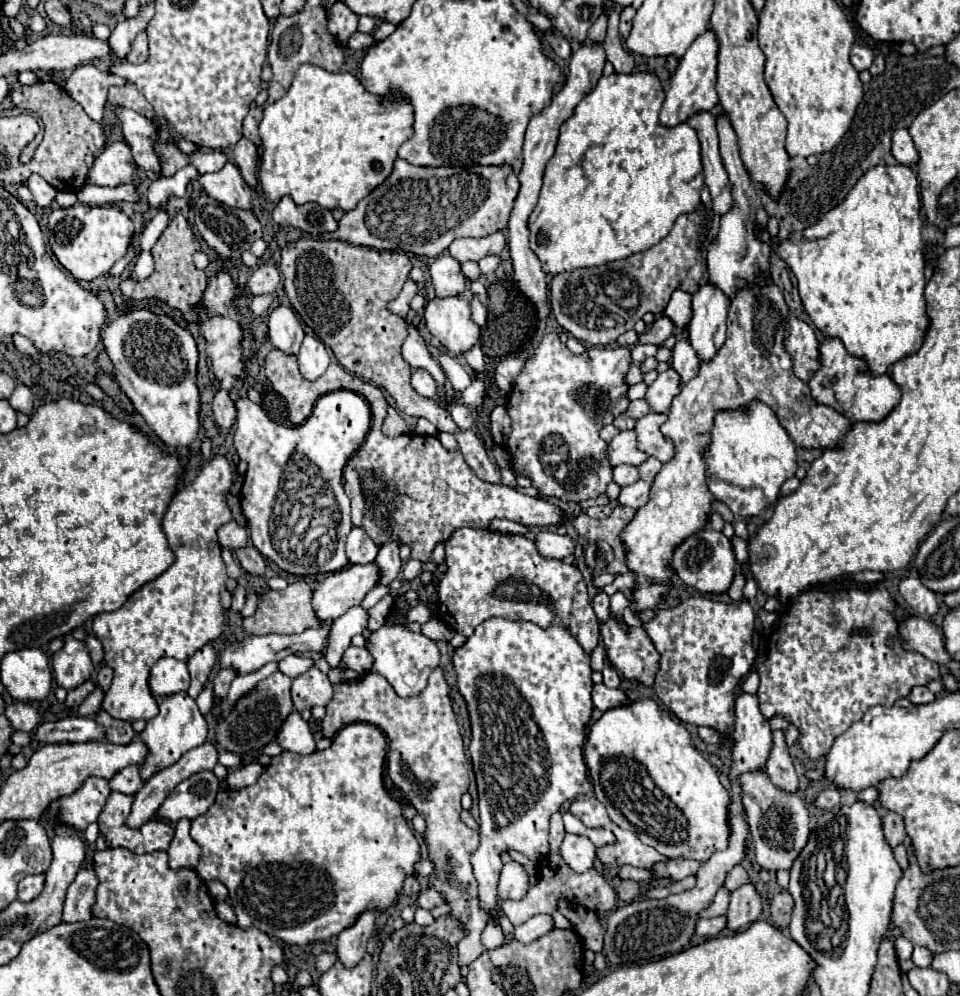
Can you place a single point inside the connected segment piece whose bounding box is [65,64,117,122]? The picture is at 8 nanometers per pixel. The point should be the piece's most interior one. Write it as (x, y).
(88, 86)

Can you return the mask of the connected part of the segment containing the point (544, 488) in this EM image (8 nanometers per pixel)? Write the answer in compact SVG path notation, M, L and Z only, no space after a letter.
M555 332L545 334L541 344L535 348L533 356L525 362L521 374L515 380L513 392L509 396L507 412L511 418L511 436L505 442L507 452L511 454L513 470L519 470L531 476L533 486L547 498L559 498L563 502L581 502L605 494L607 484L613 478L613 468L607 456L607 444L601 440L599 430L605 424L611 424L615 416L625 412L629 400L625 398L627 384L623 380L631 362L629 348L589 348L585 354L575 356L565 344L561 344Z

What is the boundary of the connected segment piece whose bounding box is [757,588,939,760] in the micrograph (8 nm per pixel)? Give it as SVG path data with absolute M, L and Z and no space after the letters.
M849 588L849 590L811 590L807 594L801 594L789 608L789 612L783 616L781 624L779 624L779 632L777 632L777 640L771 644L769 648L769 654L765 658L763 664L757 666L757 672L759 672L759 678L761 678L761 684L759 684L759 692L757 692L757 700L759 700L759 708L761 708L761 714L771 720L773 716L781 716L785 718L789 724L793 724L797 730L799 730L799 746L801 750L807 754L809 760L817 760L817 758L825 758L833 740L837 736L841 736L853 722L857 722L865 710L869 706L875 706L875 704L883 704L883 706L893 706L895 700L899 698L907 698L911 688L917 686L917 684L929 684L931 680L937 680L939 678L939 664L927 660L925 656L921 656L919 652L913 652L913 650L905 650L901 646L901 634L899 634L899 624L901 624L901 618L897 616L897 610L899 610L899 604L895 602L895 598L889 594L889 590L885 588L875 588L875 590L859 590L859 588Z

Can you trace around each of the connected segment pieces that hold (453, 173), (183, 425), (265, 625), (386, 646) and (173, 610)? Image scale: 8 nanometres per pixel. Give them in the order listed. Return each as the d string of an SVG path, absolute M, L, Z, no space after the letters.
M399 158L395 160L391 176L377 186L367 200L363 198L353 210L343 214L333 238L353 246L403 250L435 258L457 238L483 238L505 230L519 188L519 178L507 164L419 168Z
M135 310L109 322L103 336L115 364L115 378L149 428L171 448L187 448L199 432L199 390L195 386L197 346L185 328L169 316Z
M299 580L295 584L289 584L285 590L269 590L261 594L253 618L243 620L243 630L247 634L299 634L319 624L321 622L311 608L311 588L303 580Z
M385 624L377 632L371 632L365 648L373 656L371 672L385 676L387 682L395 688L395 692L403 698L411 696L411 694L419 694L427 686L429 672L433 672L433 668L437 668L437 664L439 664L437 644L419 632L409 630L403 624L397 624L397 626Z
M215 456L189 486L181 486L161 524L175 562L159 578L133 592L119 610L93 618L93 632L105 648L103 660L115 672L111 688L103 698L103 710L109 716L129 722L157 716L159 708L147 684L151 666L163 656L187 662L199 648L221 636L223 608L219 604L219 592L225 588L227 574L215 532L231 520L231 510L225 504L225 494L233 484L231 480L229 460Z

